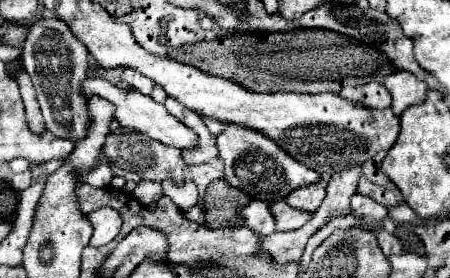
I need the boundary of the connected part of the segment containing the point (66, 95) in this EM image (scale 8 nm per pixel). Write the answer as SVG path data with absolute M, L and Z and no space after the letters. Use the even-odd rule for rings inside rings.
M40 18L30 26L22 50L22 66L30 74L46 128L60 138L84 138L88 114L84 114L82 82L88 78L88 50L70 34L70 28L56 18Z

